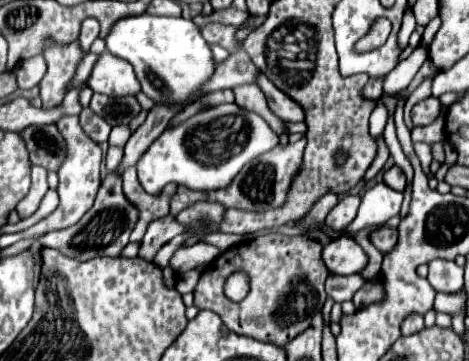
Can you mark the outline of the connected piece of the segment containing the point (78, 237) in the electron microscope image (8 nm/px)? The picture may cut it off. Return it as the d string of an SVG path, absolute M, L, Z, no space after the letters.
M108 174L102 180L102 186L98 190L94 206L82 216L82 220L78 224L70 226L70 228L54 230L54 232L46 234L44 238L40 238L40 244L56 248L62 254L72 256L72 258L82 260L82 262L90 260L90 258L96 258L96 256L112 256L114 258L114 256L120 256L120 252L126 248L128 236L130 236L136 220L138 220L138 212L124 198L120 178L116 180L114 174Z

